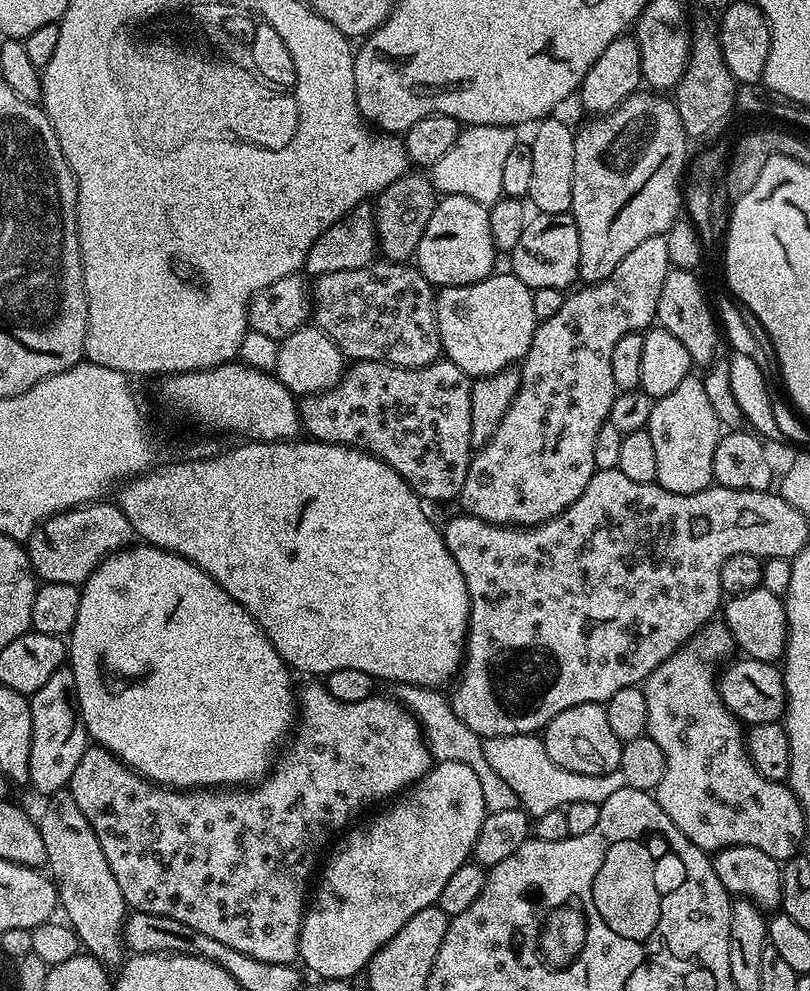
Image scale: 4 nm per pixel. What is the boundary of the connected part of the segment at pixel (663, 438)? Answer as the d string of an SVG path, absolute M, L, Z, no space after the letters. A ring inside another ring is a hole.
M699 375L682 378L682 382L670 394L655 397L646 431L654 442L654 454L658 462L656 483L674 494L698 494L713 483L714 450L722 435L722 425L718 414L710 407L710 398L706 395L706 386Z

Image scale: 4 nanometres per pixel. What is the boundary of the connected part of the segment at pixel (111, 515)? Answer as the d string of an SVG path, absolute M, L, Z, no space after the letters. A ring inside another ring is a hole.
M93 502L87 506L56 512L28 535L26 547L32 570L41 581L83 585L104 557L131 545L134 533L119 503Z

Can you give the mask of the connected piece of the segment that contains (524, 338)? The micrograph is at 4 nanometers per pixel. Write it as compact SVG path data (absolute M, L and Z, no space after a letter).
M493 274L487 276L484 280L479 280L473 284L456 284L453 288L441 287L436 292L436 321L438 322L438 334L440 335L440 346L443 355L450 362L454 362L454 366L459 368L468 375L470 378L479 378L482 376L489 376L490 374L498 374L504 368L511 368L517 362L523 361L525 354L530 350L530 342L534 338L536 333L537 318L534 314L534 298L532 297L532 289L527 288L517 276L511 274L505 274L505 276L499 276L499 274Z

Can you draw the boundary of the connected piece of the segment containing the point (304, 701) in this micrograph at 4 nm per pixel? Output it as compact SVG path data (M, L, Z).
M312 683L316 684L306 685L304 692L302 688L298 696L298 727L294 732L296 745L285 756L283 753L275 761L268 775L251 790L245 790L240 786L229 788L221 786L215 790L166 788L163 784L153 784L146 777L139 776L134 769L123 764L115 754L107 752L105 748L90 746L84 751L72 775L70 791L74 802L78 802L78 810L86 814L86 822L90 822L94 834L98 834L98 846L102 846L102 854L106 854L106 862L110 862L110 870L114 870L114 879L118 881L122 898L127 902L129 909L162 914L166 918L178 918L178 922L186 922L186 926L194 926L194 930L199 930L207 937L214 938L215 941L222 942L223 945L241 951L250 958L260 959L262 962L291 965L299 957L300 927L304 921L306 901L310 896L310 885L317 871L316 855L327 846L328 839L335 832L343 833L349 827L348 819L358 815L360 808L366 807L371 800L387 801L393 794L403 793L405 789L424 777L434 763L434 756L428 753L428 744L424 741L425 733L421 729L419 720L403 704L392 698L383 700L380 694L373 694L370 699L353 704L338 702L334 694L325 690L323 683Z

